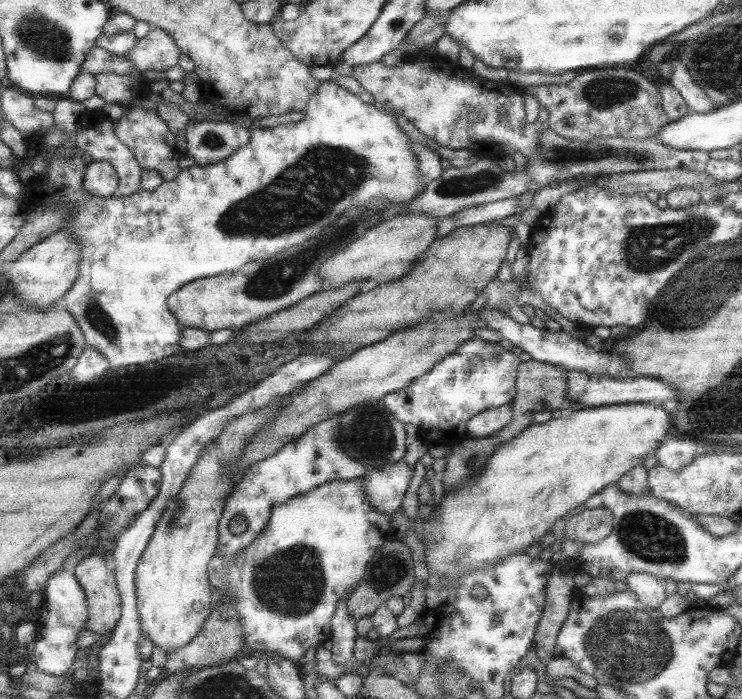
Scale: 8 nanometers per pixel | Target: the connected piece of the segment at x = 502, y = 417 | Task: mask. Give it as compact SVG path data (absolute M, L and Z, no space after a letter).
M510 403L495 409L486 409L467 422L468 437L476 438L479 441L487 439L498 430L502 430L510 420L512 420Z

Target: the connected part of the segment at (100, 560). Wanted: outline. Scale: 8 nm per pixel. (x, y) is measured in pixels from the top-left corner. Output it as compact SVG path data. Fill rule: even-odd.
M98 553L84 555L76 568L76 575L79 576L80 582L86 589L90 604L90 618L88 618L86 628L96 633L98 637L114 632L123 616L123 594L120 592L116 569L114 565L108 564L108 556L109 554L102 556Z

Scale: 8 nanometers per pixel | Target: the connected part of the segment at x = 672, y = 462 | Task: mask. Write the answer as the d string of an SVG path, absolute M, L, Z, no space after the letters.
M671 431L656 447L656 464L670 469L671 472L677 472L692 463L696 448L698 448L696 440Z

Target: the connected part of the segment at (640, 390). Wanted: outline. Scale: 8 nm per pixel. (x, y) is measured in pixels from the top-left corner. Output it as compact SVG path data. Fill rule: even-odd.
M562 367L562 370L566 372L568 376L568 383L566 383L566 398L570 398L572 402L578 402L582 409L596 408L606 406L606 404L632 404L632 402L644 402L644 404L656 404L656 406L662 406L666 408L670 414L678 410L678 398L676 398L676 392L670 388L670 386L664 386L664 382L658 382L658 380L650 380L650 378L634 378L634 380L618 380L616 377L610 377L610 375L596 375L582 373L578 371L567 371Z

